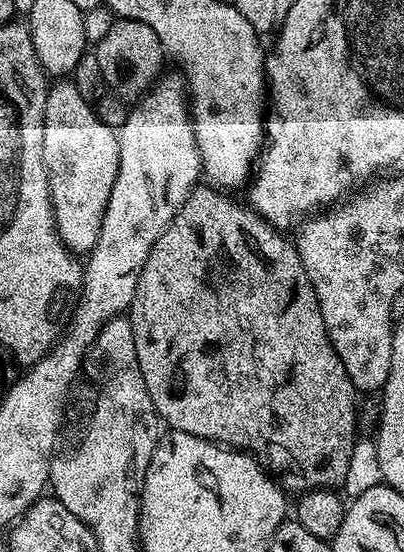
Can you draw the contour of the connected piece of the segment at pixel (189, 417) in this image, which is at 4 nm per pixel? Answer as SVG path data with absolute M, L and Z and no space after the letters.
M204 185L196 186L195 190L191 192L191 195L185 201L185 205L182 209L175 214L175 220L165 229L165 233L161 233L157 245L153 245L153 249L149 253L149 261L145 263L145 269L141 271L141 277L137 281L136 293L129 308L134 344L137 347L137 365L141 365L141 377L145 377L145 389L149 389L149 397L157 409L160 420L162 420L166 426L168 423L168 428L170 428L171 431L189 433L193 437L201 437L202 439L207 439L211 443L220 444L228 449L242 451L255 456L256 459L265 464L266 470L278 480L284 492L292 493L291 491L295 491L294 493L302 493L304 491L342 488L343 482L345 481L345 473L349 473L349 457L353 457L353 449L355 448L357 438L357 432L355 432L355 398L357 398L357 392L353 381L349 377L349 373L345 373L345 365L341 361L341 357L337 357L337 349L333 349L331 339L327 335L325 321L321 317L321 305L317 301L313 285L305 273L305 265L301 265L299 248L292 240L290 243L290 241L283 236L286 234L284 234L282 230L279 230L271 223L267 223L257 212L252 211L246 202L238 203L237 200L230 199L230 197L227 196L230 194L224 193L214 186L203 186Z

